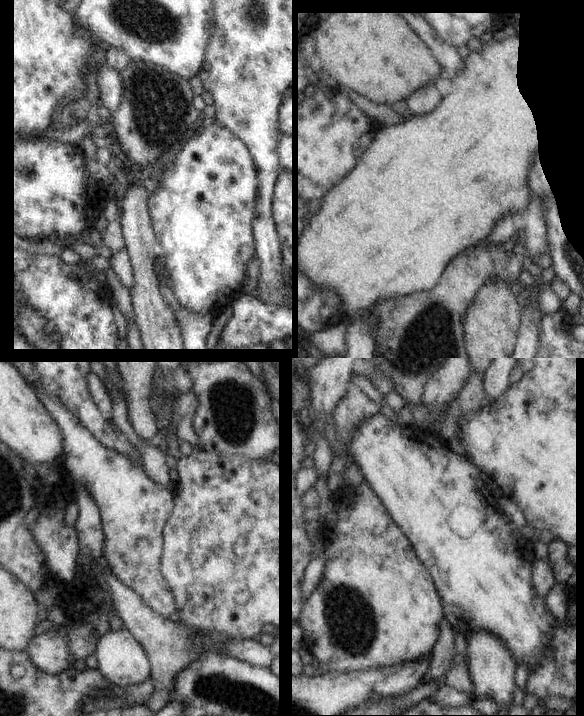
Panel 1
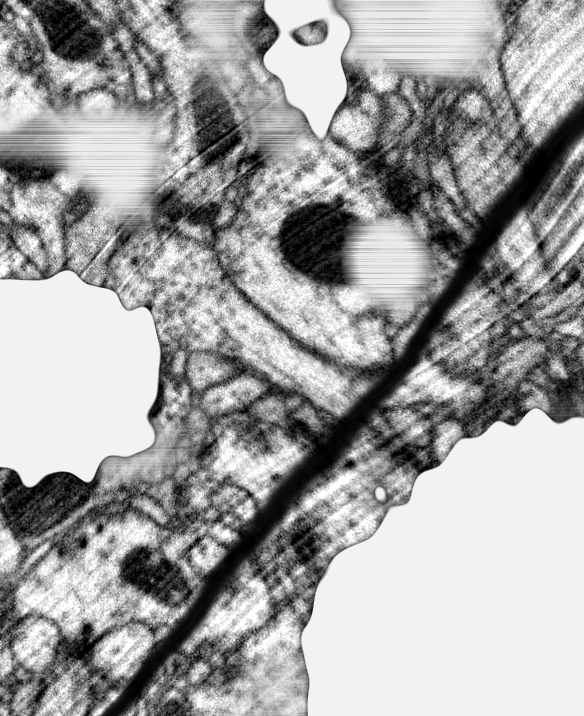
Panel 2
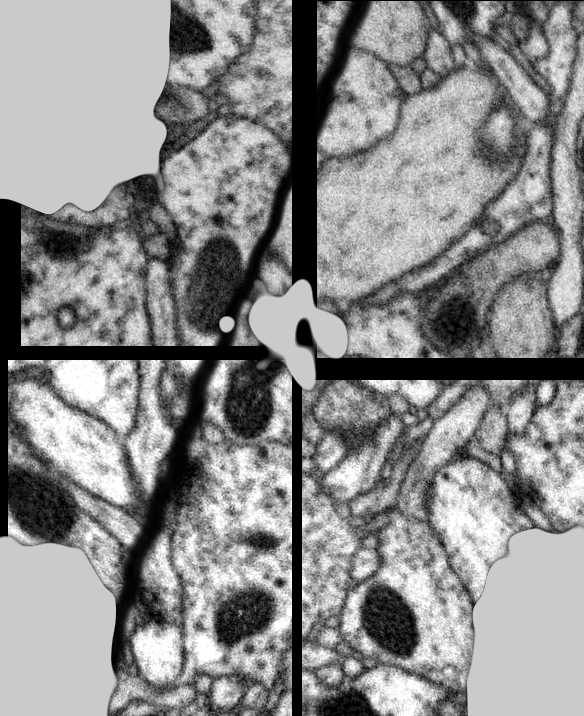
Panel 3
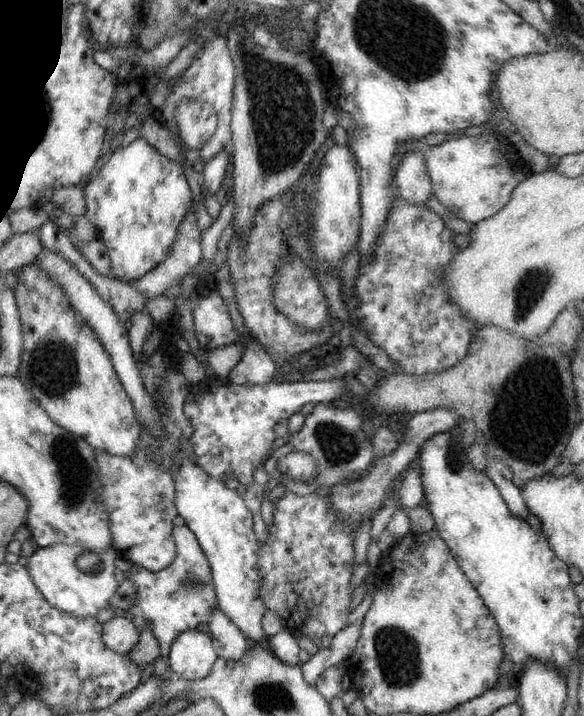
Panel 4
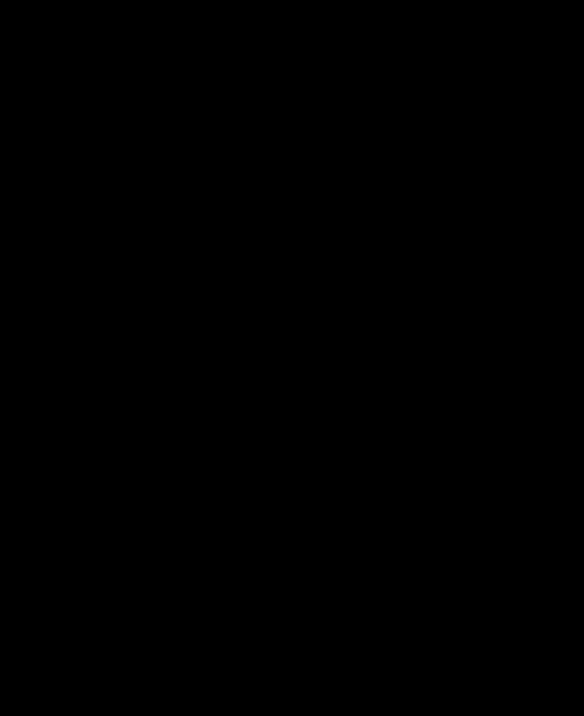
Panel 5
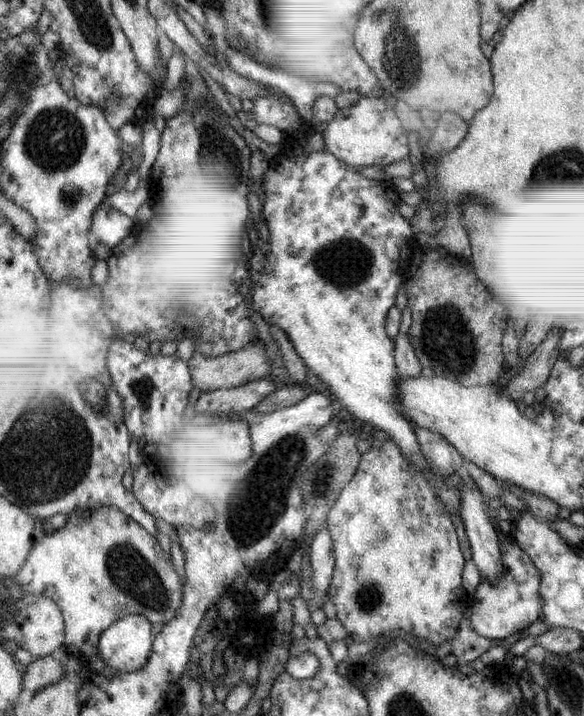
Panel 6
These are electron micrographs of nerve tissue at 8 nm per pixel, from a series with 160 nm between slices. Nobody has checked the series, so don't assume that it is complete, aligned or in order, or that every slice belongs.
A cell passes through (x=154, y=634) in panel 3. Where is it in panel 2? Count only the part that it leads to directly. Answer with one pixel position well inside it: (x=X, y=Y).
(x=121, y=655)

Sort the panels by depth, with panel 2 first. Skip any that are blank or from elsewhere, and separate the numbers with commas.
2, 6, 4, 1, 3

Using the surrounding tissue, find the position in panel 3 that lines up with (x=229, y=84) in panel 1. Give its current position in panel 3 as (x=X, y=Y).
(x=254, y=80)

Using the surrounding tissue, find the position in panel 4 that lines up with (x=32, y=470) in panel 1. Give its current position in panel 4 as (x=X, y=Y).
(x=129, y=483)

